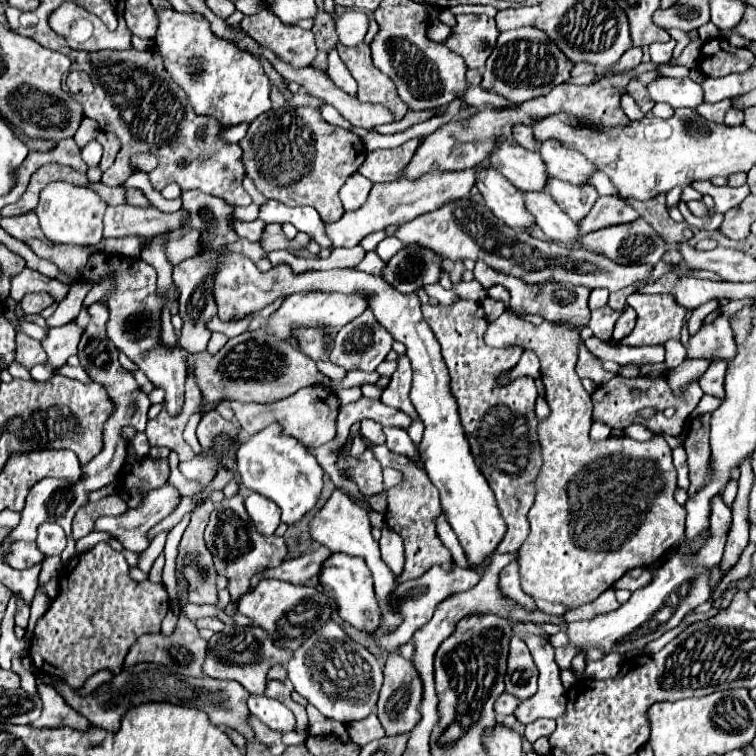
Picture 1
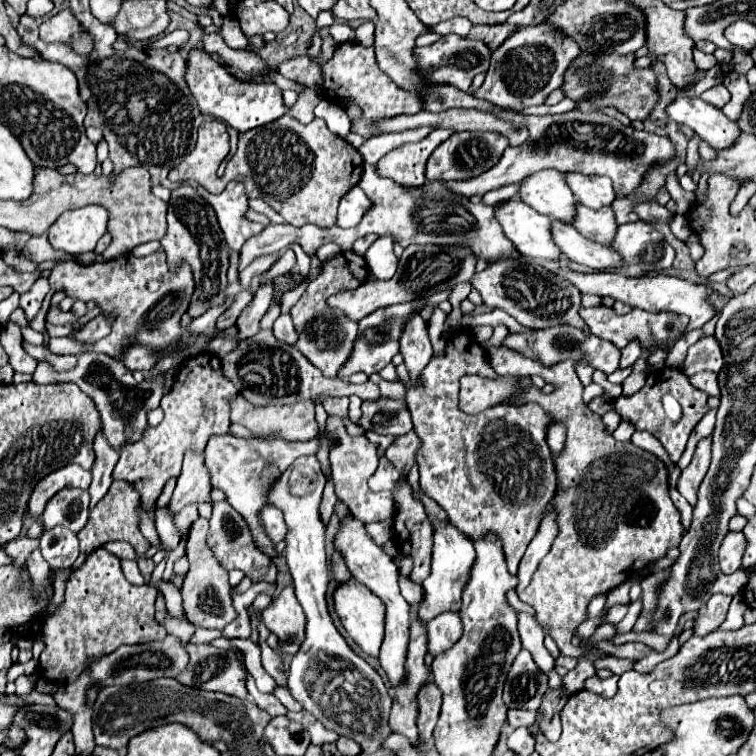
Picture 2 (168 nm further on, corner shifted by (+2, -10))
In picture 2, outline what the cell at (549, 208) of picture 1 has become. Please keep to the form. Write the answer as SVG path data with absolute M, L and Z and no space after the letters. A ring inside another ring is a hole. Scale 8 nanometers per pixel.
M553 222L553 240L561 252L583 266L593 270L617 270L623 266L623 258L611 246L599 246L589 238L583 238L573 226L563 222Z

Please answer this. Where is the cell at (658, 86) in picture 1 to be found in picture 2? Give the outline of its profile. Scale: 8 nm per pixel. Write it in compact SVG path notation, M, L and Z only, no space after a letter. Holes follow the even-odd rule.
M679 96L669 108L667 114L691 128L701 140L711 144L715 150L725 150L731 142L737 142L741 130L737 122L729 120L719 108L703 102L701 98L687 98Z

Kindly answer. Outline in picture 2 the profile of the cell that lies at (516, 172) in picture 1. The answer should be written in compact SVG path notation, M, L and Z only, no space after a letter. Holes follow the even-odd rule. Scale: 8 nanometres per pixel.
M541 170L521 182L519 198L553 220L573 224L577 198L557 170Z

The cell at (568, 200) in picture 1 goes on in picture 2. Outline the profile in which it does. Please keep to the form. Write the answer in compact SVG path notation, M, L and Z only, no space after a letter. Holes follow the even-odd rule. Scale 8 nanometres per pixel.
M579 204L573 228L593 242L611 246L611 242L615 238L615 230L617 230L615 212L611 208L591 210L591 208L585 208Z

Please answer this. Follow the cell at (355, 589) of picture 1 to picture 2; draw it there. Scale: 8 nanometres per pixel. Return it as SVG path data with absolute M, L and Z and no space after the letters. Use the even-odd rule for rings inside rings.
M349 580L335 592L335 610L347 634L361 646L361 650L369 656L379 656L385 620L381 598L371 594L367 586Z

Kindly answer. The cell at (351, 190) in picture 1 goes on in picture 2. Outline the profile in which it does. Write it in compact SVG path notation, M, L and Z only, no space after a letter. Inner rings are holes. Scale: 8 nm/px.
M359 186L351 188L339 202L339 214L337 214L335 224L339 224L341 228L357 226L357 222L363 218L363 214L367 212L369 206L371 206L371 202L363 194L363 190Z

